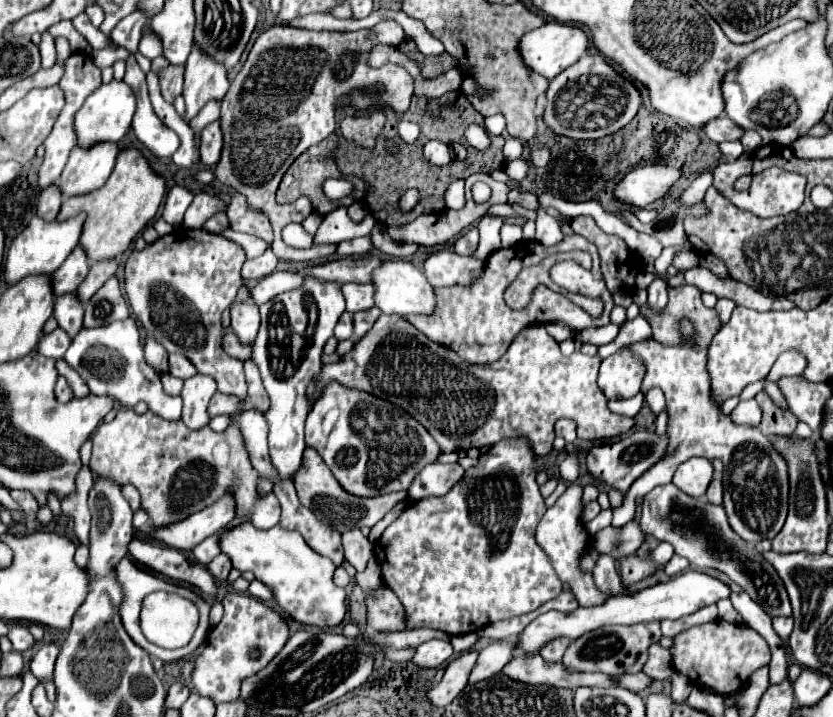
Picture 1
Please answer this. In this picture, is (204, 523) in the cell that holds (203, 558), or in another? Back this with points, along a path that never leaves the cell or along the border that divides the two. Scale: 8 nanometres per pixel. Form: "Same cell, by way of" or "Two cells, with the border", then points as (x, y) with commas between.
Two cells, with the border (192, 551), (192, 548), (200, 544), (202, 540), (209, 538), (212, 534), (215, 534), (218, 530), (222, 529)

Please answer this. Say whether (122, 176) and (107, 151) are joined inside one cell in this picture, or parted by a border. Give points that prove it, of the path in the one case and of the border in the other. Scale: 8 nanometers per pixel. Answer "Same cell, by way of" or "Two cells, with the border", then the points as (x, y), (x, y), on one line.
Two cells, with the border (63, 199), (85, 196), (101, 188), (114, 171), (119, 151)

